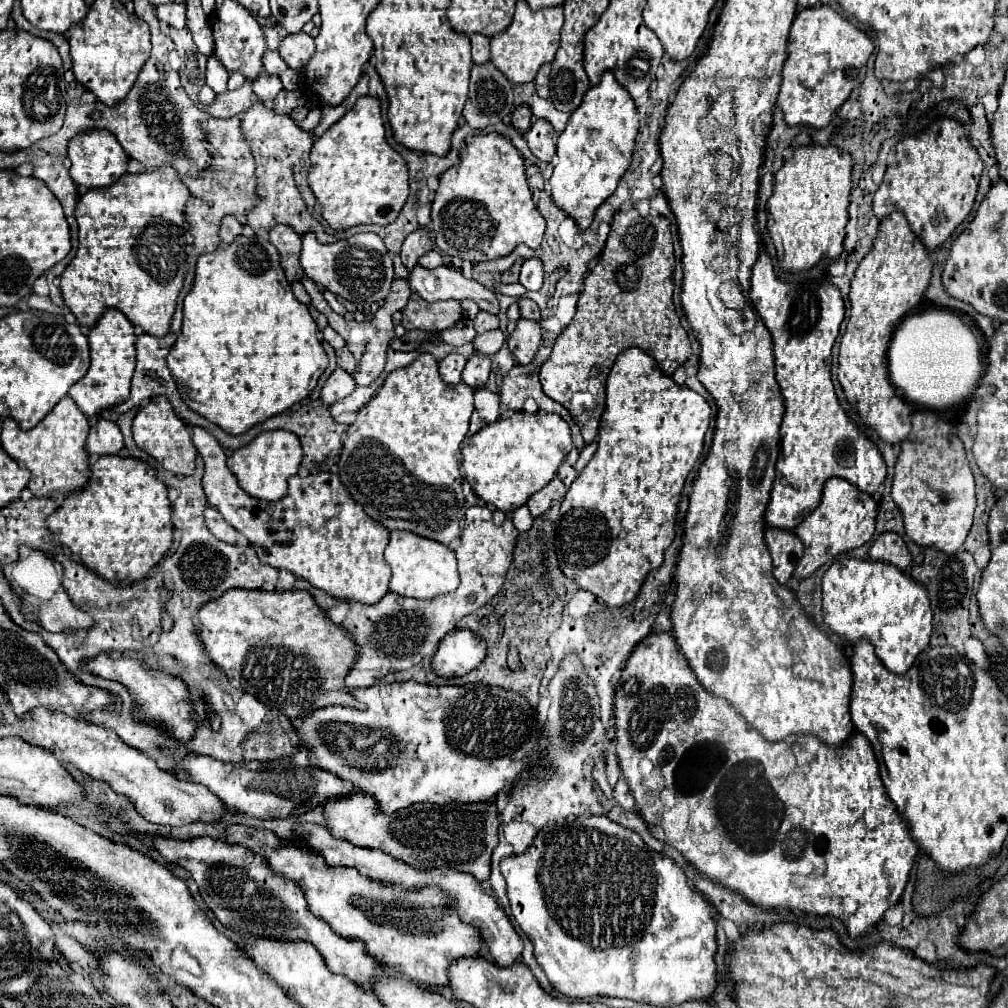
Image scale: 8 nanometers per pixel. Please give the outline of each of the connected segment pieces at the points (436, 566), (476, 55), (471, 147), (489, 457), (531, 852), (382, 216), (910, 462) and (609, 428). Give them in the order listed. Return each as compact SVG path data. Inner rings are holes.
M390 531L390 543L386 547L384 559L392 567L390 591L402 597L432 599L436 595L452 593L460 585L458 561L454 557L454 551L438 541L408 531Z
M476 33L470 37L470 41L472 41L472 61L476 65L488 63L490 61L490 39Z
M488 133L488 135L474 135L466 145L466 155L460 159L458 165L448 169L440 177L440 187L432 201L432 235L436 245L442 253L460 257L470 263L480 263L488 259L498 259L510 255L520 243L528 245L530 249L538 249L544 237L546 221L538 213L532 191L526 183L524 175L524 159L520 157L518 149L502 135Z
M516 411L510 417L502 417L496 423L484 425L462 447L462 463L466 467L466 481L476 495L508 513L522 507L536 491L544 489L558 467L566 461L572 449L570 427L556 413L538 411L534 415Z
M592 815L592 817L576 817L570 823L564 823L554 829L542 829L532 845L520 853L510 855L500 861L502 875L508 883L508 899L512 907L512 915L520 929L532 939L534 955L544 969L546 977L550 979L552 987L560 991L562 995L570 999L588 999L596 995L610 995L610 997L626 997L638 1003L650 1003L650 1005L680 1005L684 1001L706 1001L714 989L716 989L716 925L714 925L714 907L704 899L702 893L692 889L688 885L688 877L684 871L670 859L660 857L660 853L648 849L640 835L632 829L622 827L620 823L610 821L604 815Z
M366 95L356 101L356 105L336 121L324 135L314 141L310 151L310 169L308 169L308 185L322 207L322 217L334 231L342 231L362 223L388 225L396 221L400 209L408 197L408 169L400 153L396 153L384 135L384 123L380 115L380 101Z
M920 409L912 415L912 431L906 441L902 441L902 451L898 455L896 471L894 471L894 483L892 483L892 499L900 507L904 515L906 535L926 547L936 547L944 553L956 553L970 527L972 527L972 515L976 507L976 495L974 495L974 475L966 459L966 451L962 441L950 433L952 425L938 417L932 409Z
M630 347L630 349L626 349L624 353L618 355L612 371L608 375L608 381L606 381L606 409L604 409L602 421L600 421L598 449L596 449L594 457L590 459L590 463L576 477L576 481L570 485L570 489L568 489L564 501L562 501L562 507L560 507L562 517L558 519L556 539L554 539L554 551L556 551L556 557L558 557L558 563L560 563L562 573L568 579L576 581L582 589L594 593L608 607L622 607L624 603L634 601L638 597L640 587L644 585L648 573L652 569L656 569L656 567L662 565L664 551L668 549L668 545L674 539L674 525L676 525L676 513L678 513L678 501L680 501L680 495L682 495L682 487L684 487L684 481L686 481L690 469L694 467L694 463L698 461L698 457L702 453L704 433L708 429L708 421L710 421L710 405L706 403L706 399L702 395L698 395L696 391L692 391L692 389L688 389L684 385L674 383L674 379L668 377L668 375L664 375L662 369L660 369L660 365L656 365L656 361L652 357L648 357L642 349Z

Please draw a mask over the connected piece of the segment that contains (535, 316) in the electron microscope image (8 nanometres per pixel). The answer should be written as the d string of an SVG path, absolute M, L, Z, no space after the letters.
M520 299L520 311L524 319L532 319L532 321L540 321L540 309L532 299Z

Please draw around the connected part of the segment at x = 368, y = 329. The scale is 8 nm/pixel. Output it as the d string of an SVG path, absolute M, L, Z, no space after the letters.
M394 279L388 299L384 300L384 305L378 309L372 321L358 322L355 320L347 320L344 316L334 313L332 309L326 311L326 319L328 319L330 327L346 339L348 349L352 351L352 355L354 355L356 361L358 361L358 367L356 367L356 371L354 371L354 379L356 379L358 385L368 387L368 385L372 385L372 383L376 381L376 377L380 377L380 373L382 373L382 369L384 369L386 365L390 339L394 337L392 315L396 311L404 309L404 305L408 303L408 297L410 297L410 295L412 295L412 290L410 285L408 285L408 281L404 281L404 279Z

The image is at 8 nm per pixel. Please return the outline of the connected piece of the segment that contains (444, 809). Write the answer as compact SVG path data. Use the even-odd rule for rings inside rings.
M354 791L350 797L328 801L324 805L328 815L328 829L334 837L346 839L358 847L382 849L384 853L412 865L414 869L448 867L470 873L476 881L488 881L490 857L498 845L498 809L494 801L488 803L448 803L432 805L418 803L396 813L380 813L376 799L368 793Z

